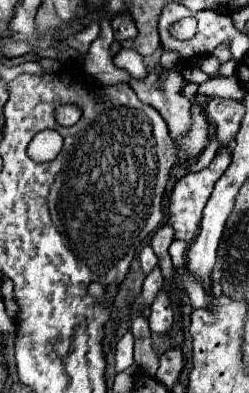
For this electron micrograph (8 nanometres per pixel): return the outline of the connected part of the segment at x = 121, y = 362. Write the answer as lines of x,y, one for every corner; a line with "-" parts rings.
123,335
117,345
117,355
115,355
115,371
123,371
133,363
133,335

